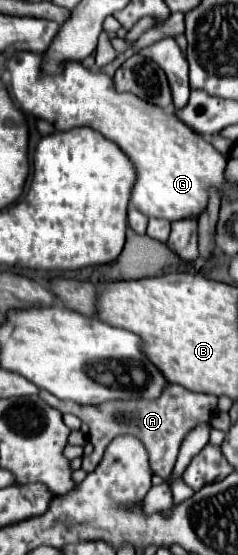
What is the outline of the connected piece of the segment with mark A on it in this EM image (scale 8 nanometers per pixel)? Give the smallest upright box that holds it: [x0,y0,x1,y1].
[38,384,216,480]

